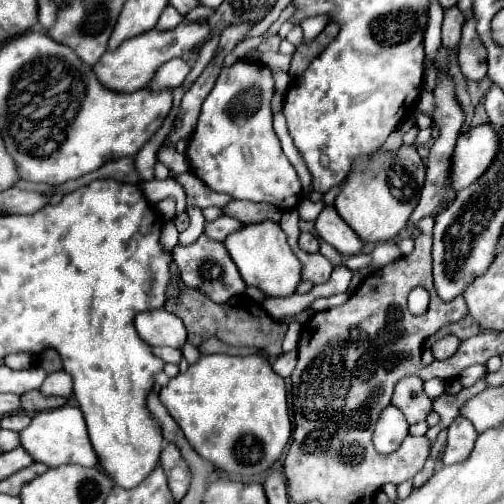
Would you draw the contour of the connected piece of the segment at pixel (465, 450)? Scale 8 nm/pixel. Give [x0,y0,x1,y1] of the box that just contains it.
[443,417,477,465]

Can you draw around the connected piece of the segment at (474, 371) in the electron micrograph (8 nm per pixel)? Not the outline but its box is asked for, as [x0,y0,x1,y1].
[459,365,486,388]

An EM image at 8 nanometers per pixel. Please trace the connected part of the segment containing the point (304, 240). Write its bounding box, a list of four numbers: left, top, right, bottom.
[299,233,319,253]

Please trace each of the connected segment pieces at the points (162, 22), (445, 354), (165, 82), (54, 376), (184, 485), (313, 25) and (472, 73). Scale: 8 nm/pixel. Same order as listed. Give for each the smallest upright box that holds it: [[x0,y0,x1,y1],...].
[[157,5,183,29],[431,335,461,359],[149,59,191,91],[41,371,73,397],[161,443,191,501],[301,15,329,43],[459,17,487,81]]

